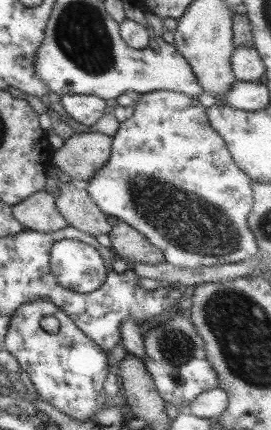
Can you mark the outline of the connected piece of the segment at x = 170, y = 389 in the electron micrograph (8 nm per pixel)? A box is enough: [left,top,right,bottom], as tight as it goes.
[143,312,218,412]

